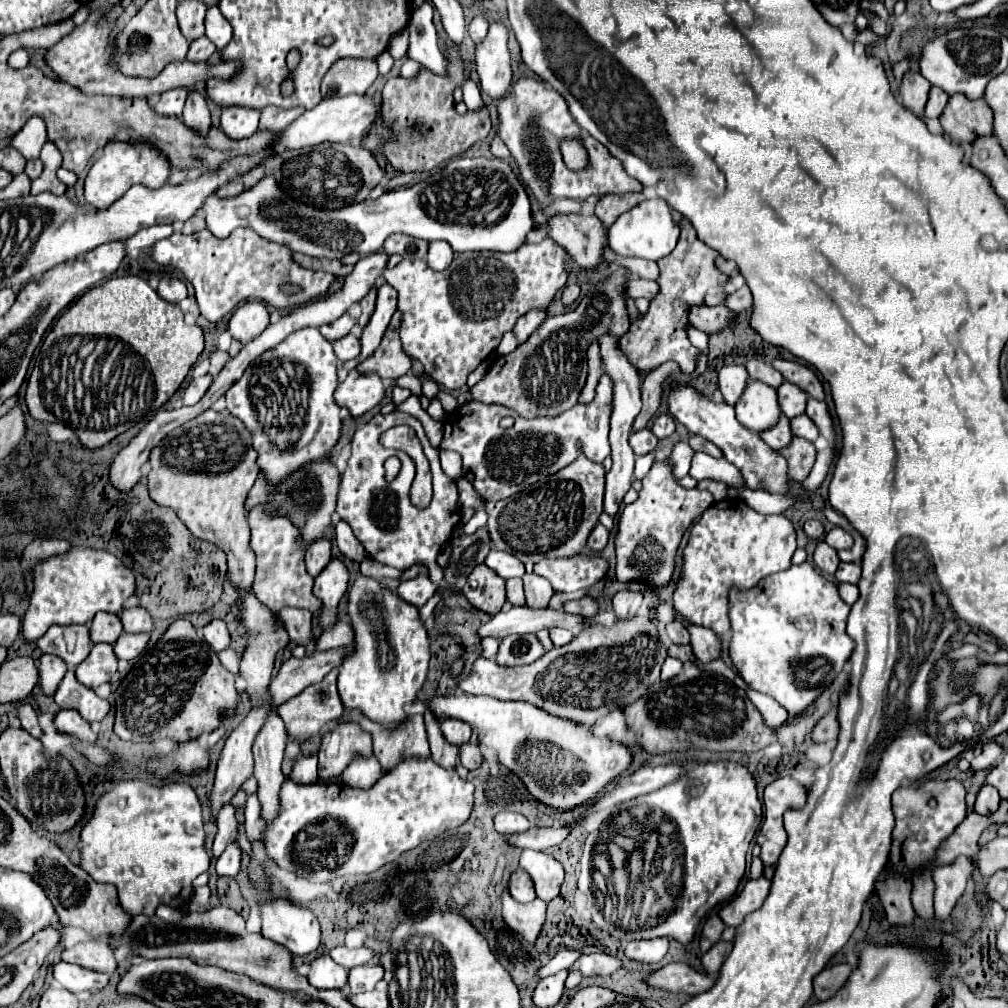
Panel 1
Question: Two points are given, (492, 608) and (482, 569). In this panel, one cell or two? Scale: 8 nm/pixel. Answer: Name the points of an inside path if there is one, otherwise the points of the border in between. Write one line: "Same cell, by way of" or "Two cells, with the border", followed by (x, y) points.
Same cell, by way of (494, 585)

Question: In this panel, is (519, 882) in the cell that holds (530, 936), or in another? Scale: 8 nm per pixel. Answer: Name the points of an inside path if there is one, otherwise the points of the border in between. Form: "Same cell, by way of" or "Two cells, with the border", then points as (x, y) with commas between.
Two cells, with the border (507, 890), (508, 893), (514, 898), (514, 901), (523, 904), (528, 904), (529, 902), (535, 900)

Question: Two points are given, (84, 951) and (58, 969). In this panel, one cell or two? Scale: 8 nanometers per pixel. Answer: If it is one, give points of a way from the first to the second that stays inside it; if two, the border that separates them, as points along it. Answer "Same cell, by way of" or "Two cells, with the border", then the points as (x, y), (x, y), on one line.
Two cells, with the border (62, 961), (71, 964), (78, 964), (79, 966), (83, 966), (83, 968), (90, 968), (91, 970), (96, 970), (97, 972), (104, 972), (110, 975)

